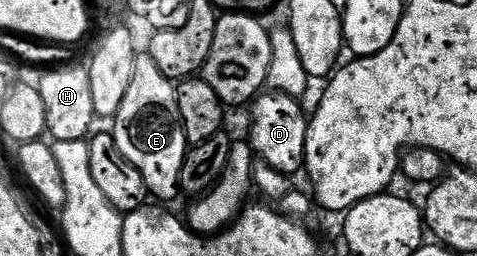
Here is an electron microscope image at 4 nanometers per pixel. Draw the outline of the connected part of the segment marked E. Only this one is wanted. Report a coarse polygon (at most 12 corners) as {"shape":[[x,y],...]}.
{"shape":[[138,55],[111,124],[154,201],[179,196],[177,84]]}

